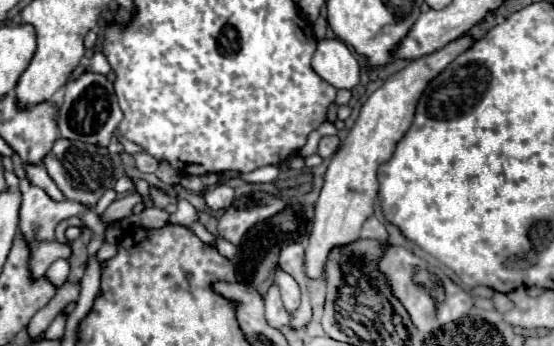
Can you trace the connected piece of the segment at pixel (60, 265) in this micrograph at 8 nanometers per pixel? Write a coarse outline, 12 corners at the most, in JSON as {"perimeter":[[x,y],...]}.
{"perimeter":[[57,259],[47,269],[47,279],[55,287],[63,285],[69,275],[69,261]]}

